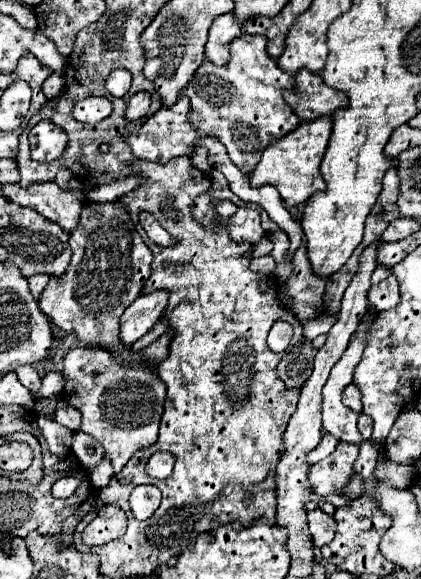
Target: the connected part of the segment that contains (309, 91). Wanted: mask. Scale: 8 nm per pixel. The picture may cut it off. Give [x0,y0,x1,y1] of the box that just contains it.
[282,68,348,120]

